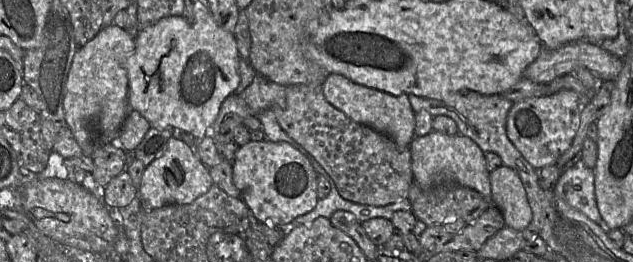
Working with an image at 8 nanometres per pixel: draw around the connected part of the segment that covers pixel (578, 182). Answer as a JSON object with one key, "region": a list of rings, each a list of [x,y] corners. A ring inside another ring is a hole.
{"region":[[[582,159],[561,173],[553,190],[569,206],[606,228],[596,203],[594,171]]]}

